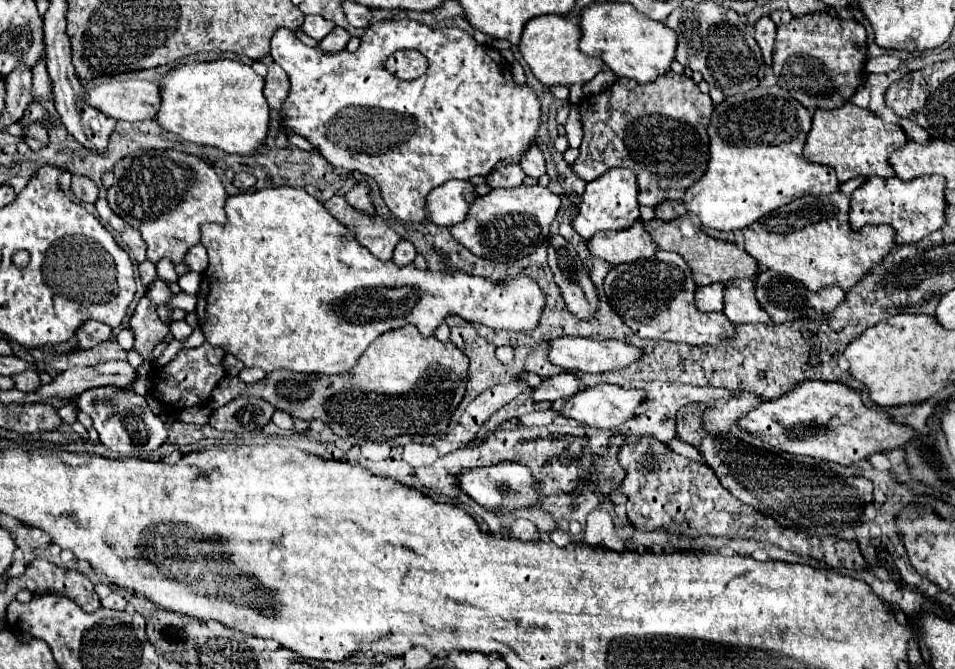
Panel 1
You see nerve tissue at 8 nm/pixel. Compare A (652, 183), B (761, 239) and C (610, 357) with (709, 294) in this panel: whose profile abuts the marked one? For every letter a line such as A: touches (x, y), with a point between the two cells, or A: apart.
A: apart
B: apart
C: apart

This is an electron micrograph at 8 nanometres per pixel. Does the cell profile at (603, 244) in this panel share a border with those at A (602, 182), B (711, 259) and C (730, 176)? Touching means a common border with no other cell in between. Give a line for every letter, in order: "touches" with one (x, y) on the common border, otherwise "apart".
A: touches (614, 230)
B: touches (651, 236)
C: apart

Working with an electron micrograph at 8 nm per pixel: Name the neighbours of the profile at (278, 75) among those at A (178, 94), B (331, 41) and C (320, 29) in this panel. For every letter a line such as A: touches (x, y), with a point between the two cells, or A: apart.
A: touches (263, 94)
B: apart
C: apart

